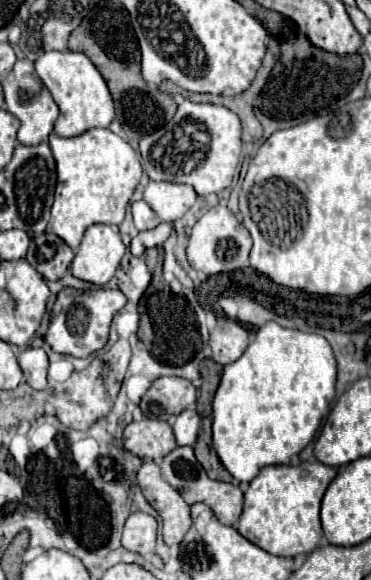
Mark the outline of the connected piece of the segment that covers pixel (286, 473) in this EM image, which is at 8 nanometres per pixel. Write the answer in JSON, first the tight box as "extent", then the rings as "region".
{"extent":[237,462,335,558],"region":[[[321,462],[263,468],[251,480],[249,490],[245,492],[243,514],[237,522],[237,532],[255,546],[275,556],[295,558],[297,554],[311,554],[323,538],[319,506],[335,474],[335,468],[325,466]]]}

